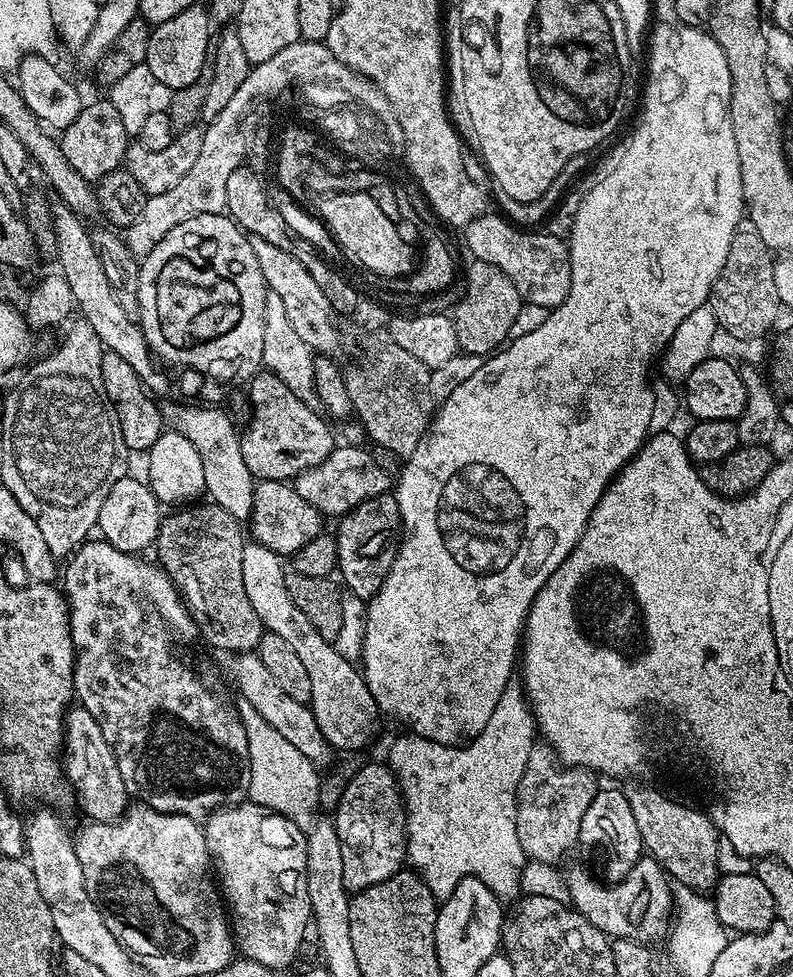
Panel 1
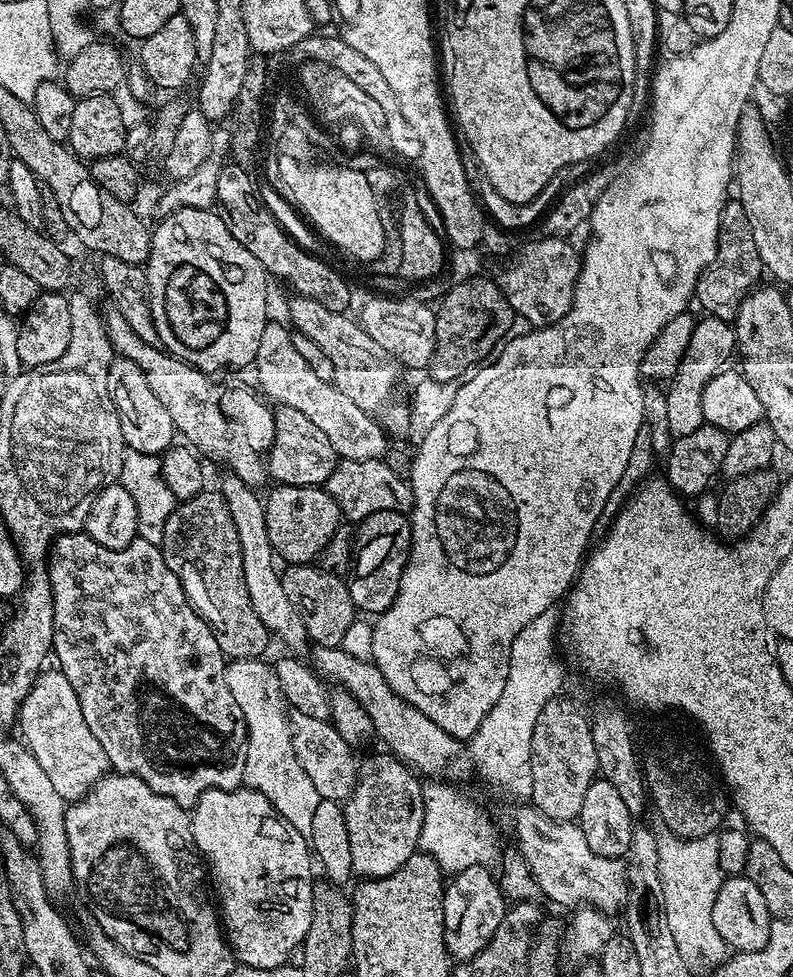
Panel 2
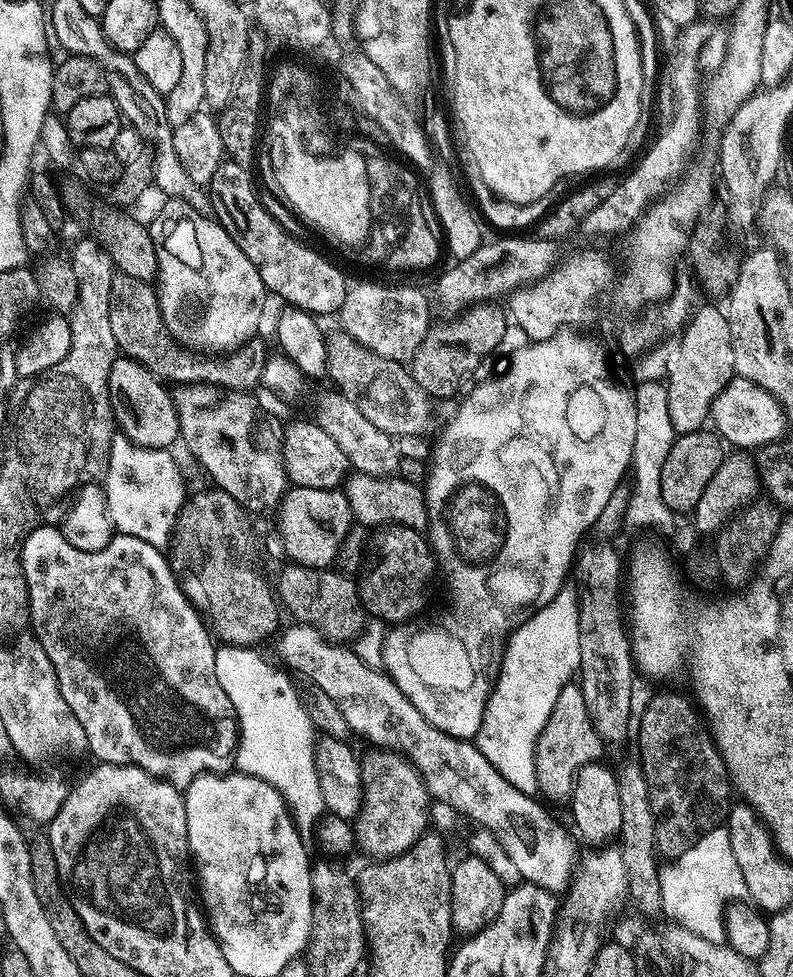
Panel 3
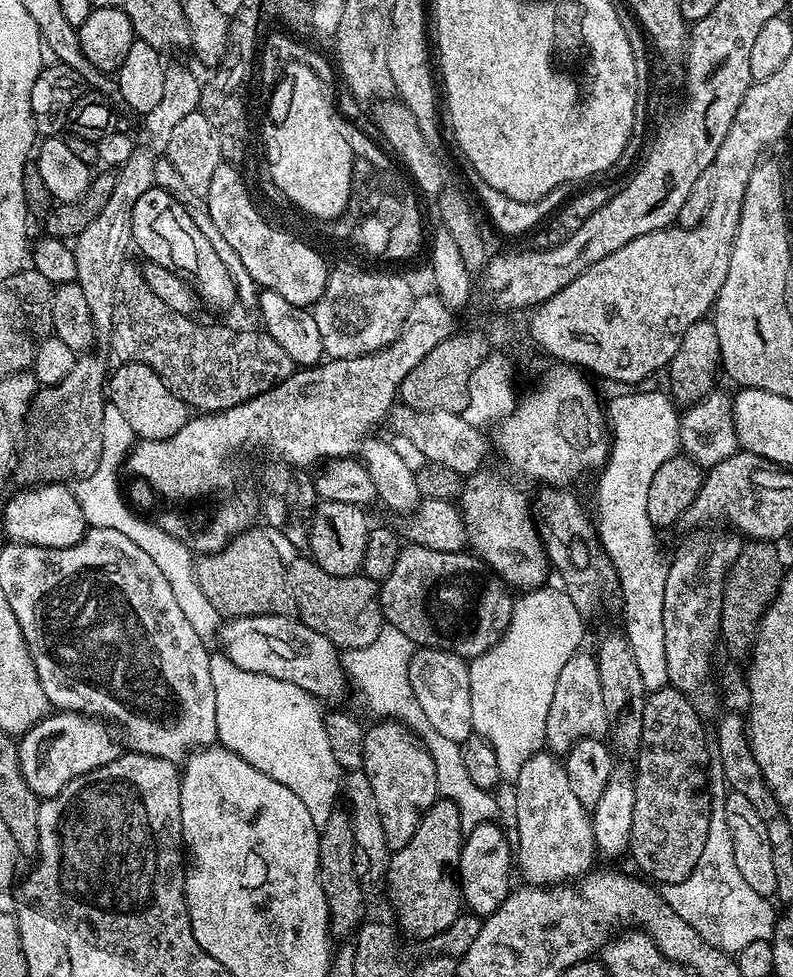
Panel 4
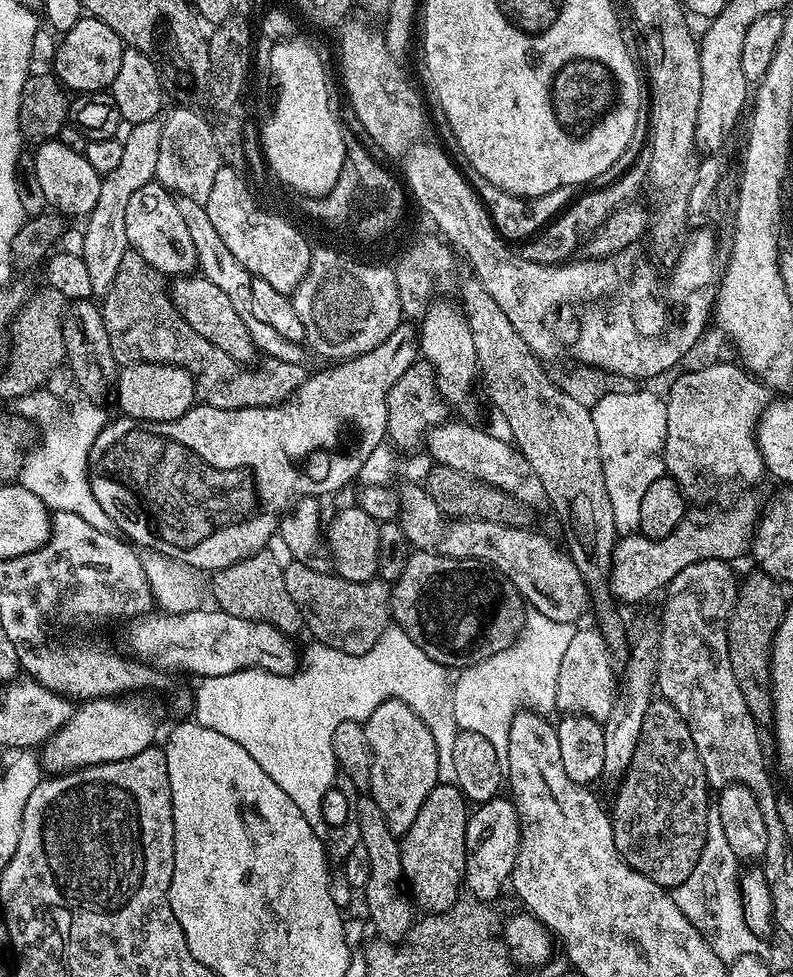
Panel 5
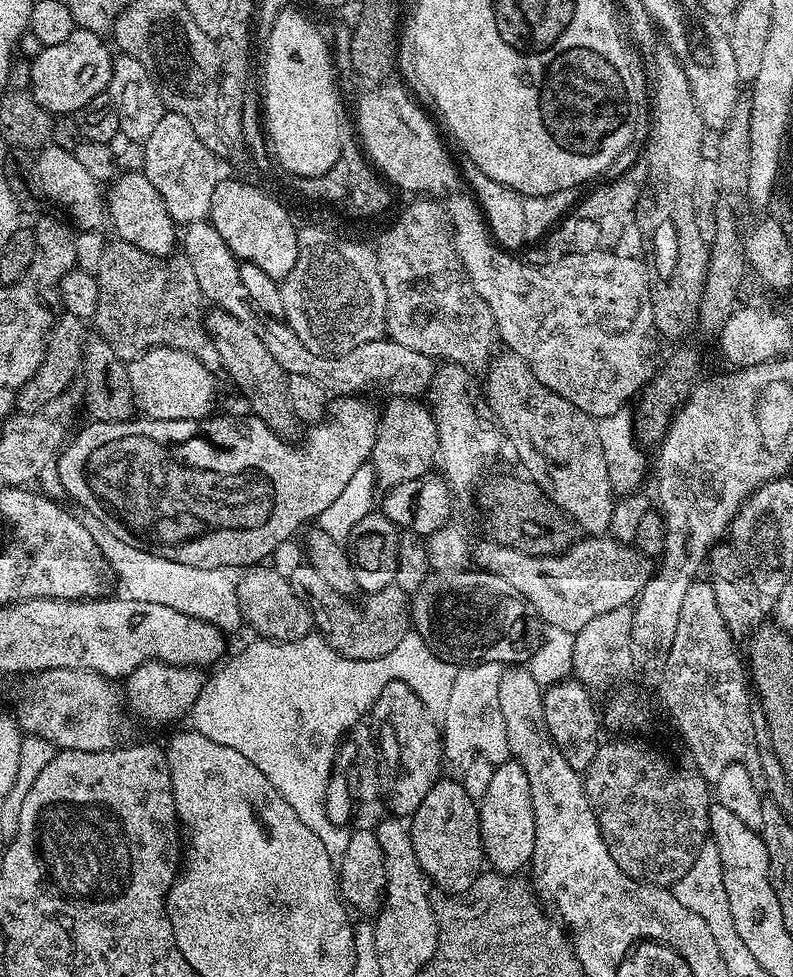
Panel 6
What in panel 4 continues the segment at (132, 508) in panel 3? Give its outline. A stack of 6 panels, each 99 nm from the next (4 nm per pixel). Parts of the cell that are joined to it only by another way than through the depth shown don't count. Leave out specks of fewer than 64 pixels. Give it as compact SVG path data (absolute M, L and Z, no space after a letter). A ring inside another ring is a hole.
M111 402L105 403L100 433L102 434L102 454L98 466L87 476L77 479L74 485L76 501L78 506L82 506L85 521L94 528L118 530L118 534L126 534L126 538L130 538L134 546L139 546L145 554L150 554L154 566L162 570L162 578L170 582L170 590L174 593L174 598L186 622L190 622L190 627L194 629L194 634L201 636L205 642L211 641L211 636L213 639L222 627L222 617L218 610L214 610L210 598L202 594L202 586L198 586L194 554L182 542L178 542L178 538L166 534L166 530L159 528L151 519L143 520L142 517L135 516L140 514L130 507L122 491L122 484L120 488L120 468L122 472L138 437L134 434L134 430L130 430L130 422L126 422L118 406L114 406Z

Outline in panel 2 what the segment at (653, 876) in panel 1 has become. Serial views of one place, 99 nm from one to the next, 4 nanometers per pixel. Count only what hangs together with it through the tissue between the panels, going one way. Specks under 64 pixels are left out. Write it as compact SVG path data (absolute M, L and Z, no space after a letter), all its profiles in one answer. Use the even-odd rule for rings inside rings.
M525 806L513 810L512 828L516 831L514 848L526 860L544 900L553 900L567 910L588 905L607 914L615 914L619 908L621 911L626 896L625 869L619 859L607 860L605 856L592 855L579 823L551 820L538 809Z

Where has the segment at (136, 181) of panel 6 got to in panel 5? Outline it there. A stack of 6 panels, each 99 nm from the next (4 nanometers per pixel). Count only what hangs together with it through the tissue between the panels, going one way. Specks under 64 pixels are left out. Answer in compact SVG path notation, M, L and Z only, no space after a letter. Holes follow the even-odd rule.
M155 182L130 194L130 202L126 205L126 238L129 249L142 254L150 266L161 270L173 268L173 273L188 274L197 267L196 258L190 234L178 212L176 199L167 188Z

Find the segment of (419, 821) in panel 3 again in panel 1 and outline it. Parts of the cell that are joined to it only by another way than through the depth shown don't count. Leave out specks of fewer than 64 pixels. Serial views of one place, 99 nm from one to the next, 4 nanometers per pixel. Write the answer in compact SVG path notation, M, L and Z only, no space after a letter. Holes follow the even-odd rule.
M387 763L364 764L349 780L340 796L334 811L336 833L342 846L342 882L349 893L355 894L370 886L378 886L378 882L386 882L386 878L401 871L406 864L408 846L408 813L404 811L404 797L400 794L400 786L396 783L396 775Z

